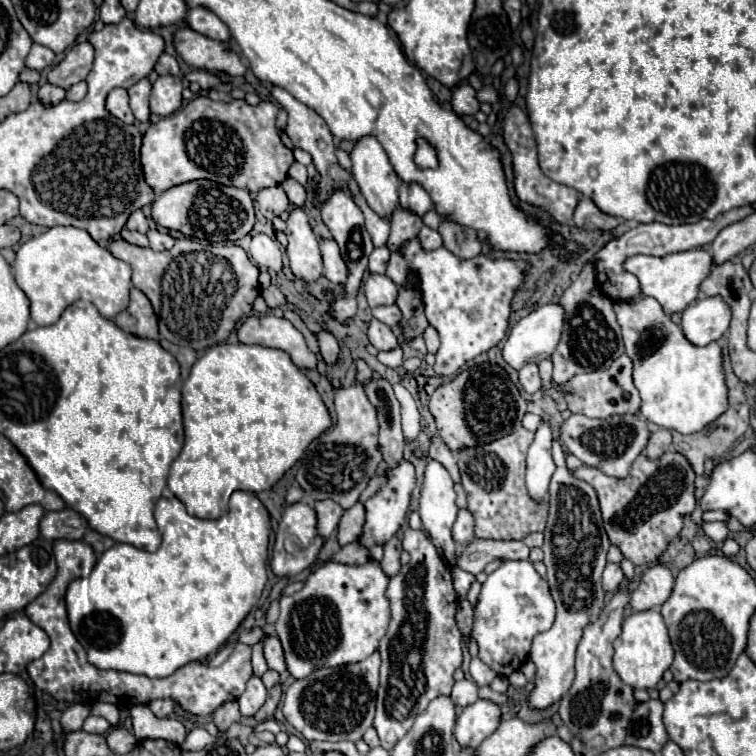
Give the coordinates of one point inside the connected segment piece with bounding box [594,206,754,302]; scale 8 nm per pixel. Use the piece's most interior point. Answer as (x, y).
(655, 239)

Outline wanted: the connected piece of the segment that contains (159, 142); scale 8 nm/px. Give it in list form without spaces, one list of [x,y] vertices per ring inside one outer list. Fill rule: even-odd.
[[[198,96],[190,100],[180,112],[148,126],[142,142],[142,168],[146,174],[146,182],[154,188],[156,194],[162,194],[172,186],[192,180],[214,180],[218,184],[244,188],[254,194],[262,188],[282,184],[288,176],[288,168],[294,162],[294,154],[282,144],[276,132],[278,110],[278,104],[272,104],[268,100],[256,106],[250,106],[244,100],[232,100],[230,104],[214,102],[208,96]]]

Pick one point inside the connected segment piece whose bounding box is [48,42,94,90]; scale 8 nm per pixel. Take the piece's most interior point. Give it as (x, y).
(76, 64)

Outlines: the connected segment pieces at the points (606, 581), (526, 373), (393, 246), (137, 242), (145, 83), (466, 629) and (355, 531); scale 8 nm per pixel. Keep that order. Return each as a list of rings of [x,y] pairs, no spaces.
[[[608,564],[602,576],[602,584],[606,592],[618,592],[620,586],[624,584],[624,572],[620,568],[620,564]]]
[[[526,364],[518,374],[520,374],[520,384],[528,394],[534,394],[536,390],[540,390],[540,376],[538,376],[536,364]]]
[[[398,208],[398,210],[392,214],[390,226],[392,226],[392,230],[390,230],[388,248],[390,248],[392,252],[398,252],[404,242],[418,238],[418,232],[420,232],[420,228],[422,228],[422,218],[418,218],[416,214],[410,214],[408,210]]]
[[[124,228],[120,234],[122,234],[122,238],[124,238],[126,242],[130,242],[130,244],[134,244],[134,246],[148,246],[148,238],[146,238],[146,234],[132,232],[132,230],[126,230],[126,228]]]
[[[142,78],[142,82],[136,82],[132,88],[128,88],[130,108],[132,108],[138,122],[150,120],[150,106],[148,106],[150,90],[152,90],[152,84],[150,84],[148,78]]]
[[[468,600],[460,602],[460,610],[458,610],[458,628],[462,630],[464,636],[470,636],[472,632],[472,622],[474,622],[474,608]]]
[[[356,502],[352,508],[348,508],[338,524],[338,544],[346,546],[350,542],[356,542],[358,536],[362,534],[362,526],[364,526],[364,518],[366,518],[366,510],[362,506],[362,502]]]

